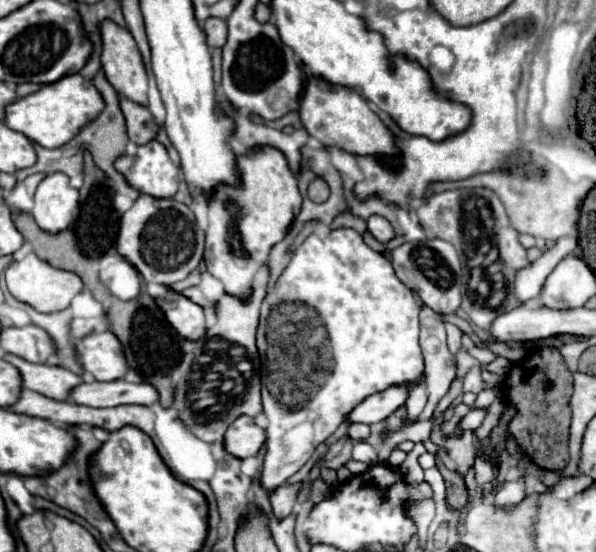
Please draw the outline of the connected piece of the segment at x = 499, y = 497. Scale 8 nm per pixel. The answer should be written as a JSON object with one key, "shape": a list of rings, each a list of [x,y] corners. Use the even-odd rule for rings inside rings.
{"shape":[[[519,477],[513,481],[505,481],[503,489],[495,495],[493,503],[497,507],[509,507],[509,505],[517,505],[525,495],[527,495],[527,483],[525,477]]]}

